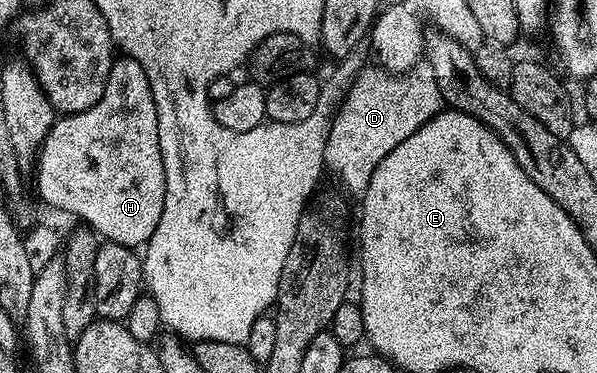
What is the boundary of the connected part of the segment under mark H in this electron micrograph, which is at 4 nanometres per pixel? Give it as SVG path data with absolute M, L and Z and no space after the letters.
M129 57L115 58L108 73L108 85L104 85L104 97L100 97L92 109L55 118L38 154L37 175L38 195L47 208L74 213L95 235L111 243L138 249L150 242L152 233L156 233L156 225L160 225L166 178L156 121L156 101L152 101L152 89L144 77L140 61Z

